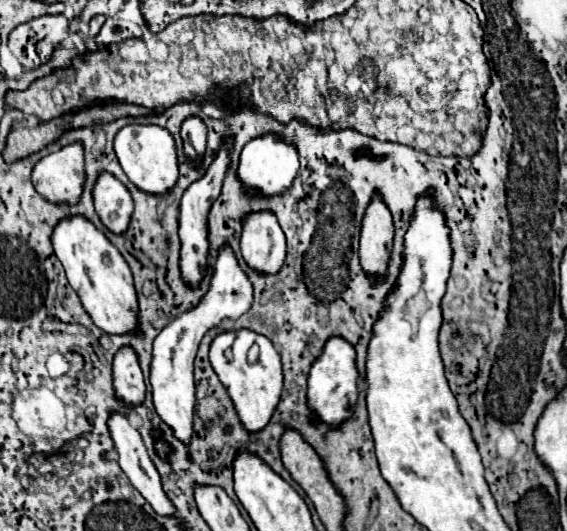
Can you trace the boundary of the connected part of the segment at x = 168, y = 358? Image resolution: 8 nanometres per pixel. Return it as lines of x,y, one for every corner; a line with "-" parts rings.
226,246
220,250
220,256
214,264
210,290
202,298
202,302
196,308
174,318
154,340
154,358
150,366
154,408
156,408
156,414
162,418
162,422
172,428
174,438
178,438
182,444
188,444
192,438
192,416
194,416
194,404
196,404
192,366
198,352
198,344
210,328
218,326
224,318
238,320
244,312
250,310
250,306
252,306
252,284
246,278
246,274
240,270
232,250

